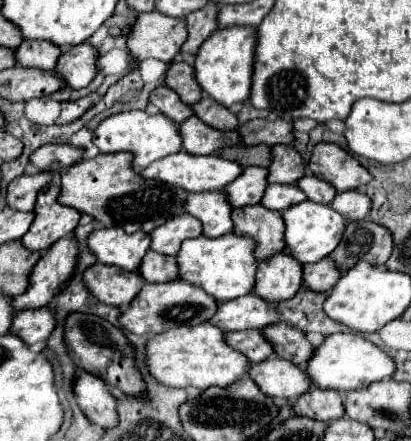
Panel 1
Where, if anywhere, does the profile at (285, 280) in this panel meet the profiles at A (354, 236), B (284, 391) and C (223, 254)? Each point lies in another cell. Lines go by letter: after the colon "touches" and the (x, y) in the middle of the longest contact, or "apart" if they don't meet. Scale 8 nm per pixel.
A: apart
B: apart
C: touches (254, 276)

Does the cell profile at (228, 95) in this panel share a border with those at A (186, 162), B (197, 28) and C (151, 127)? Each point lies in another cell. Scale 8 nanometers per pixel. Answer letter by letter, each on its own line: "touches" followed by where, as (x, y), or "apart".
A: apart
B: touches (204, 41)
C: apart

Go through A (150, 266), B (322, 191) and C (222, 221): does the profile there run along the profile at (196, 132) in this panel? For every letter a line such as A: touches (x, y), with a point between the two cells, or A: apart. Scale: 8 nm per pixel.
A: apart
B: apart
C: apart

